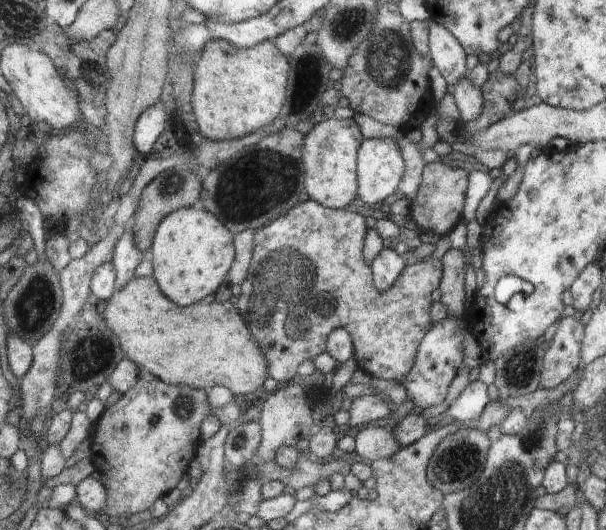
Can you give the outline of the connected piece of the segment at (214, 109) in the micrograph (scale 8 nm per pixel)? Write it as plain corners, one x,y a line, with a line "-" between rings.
213,38
203,48
202,56
194,61
191,70
193,79
192,100
193,112
200,133
211,141
231,141
247,137
251,133
264,129
273,121
277,114
282,112
285,104
285,88
287,76
290,76
289,62
273,40
267,39
251,48
239,48
227,42

